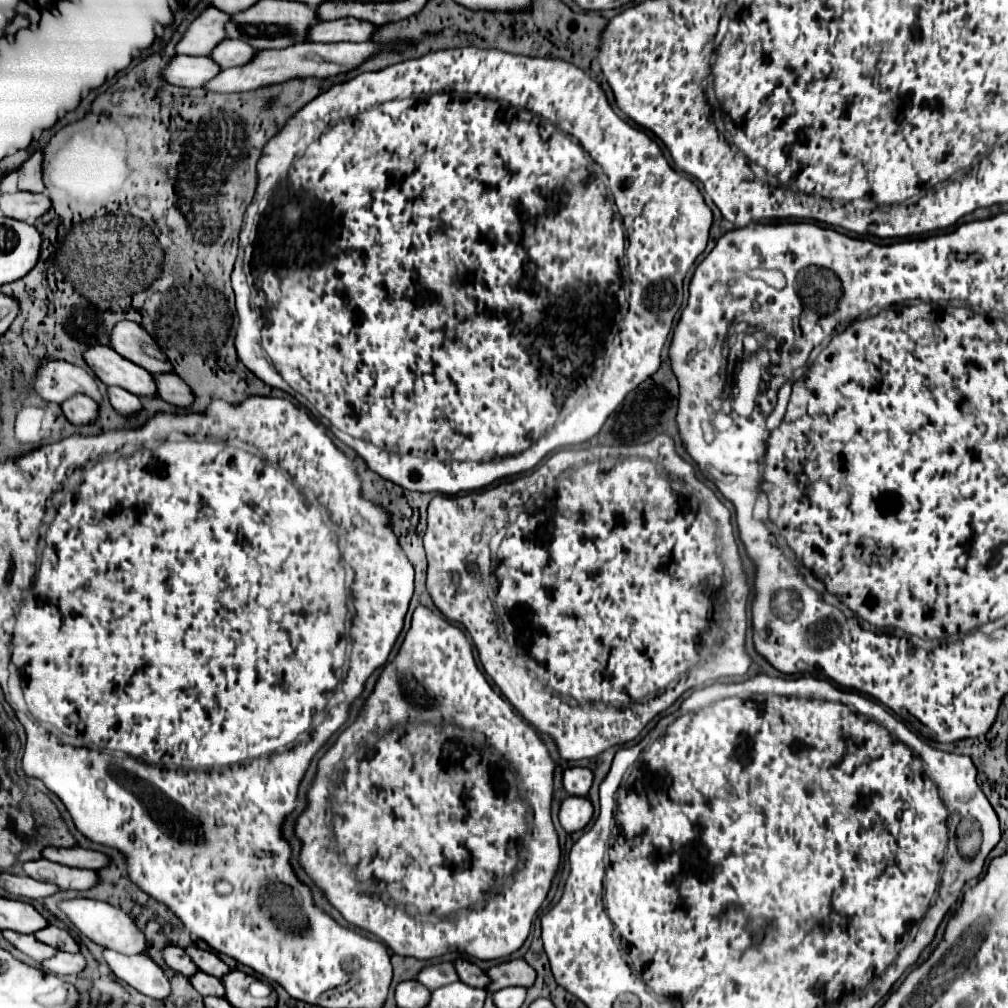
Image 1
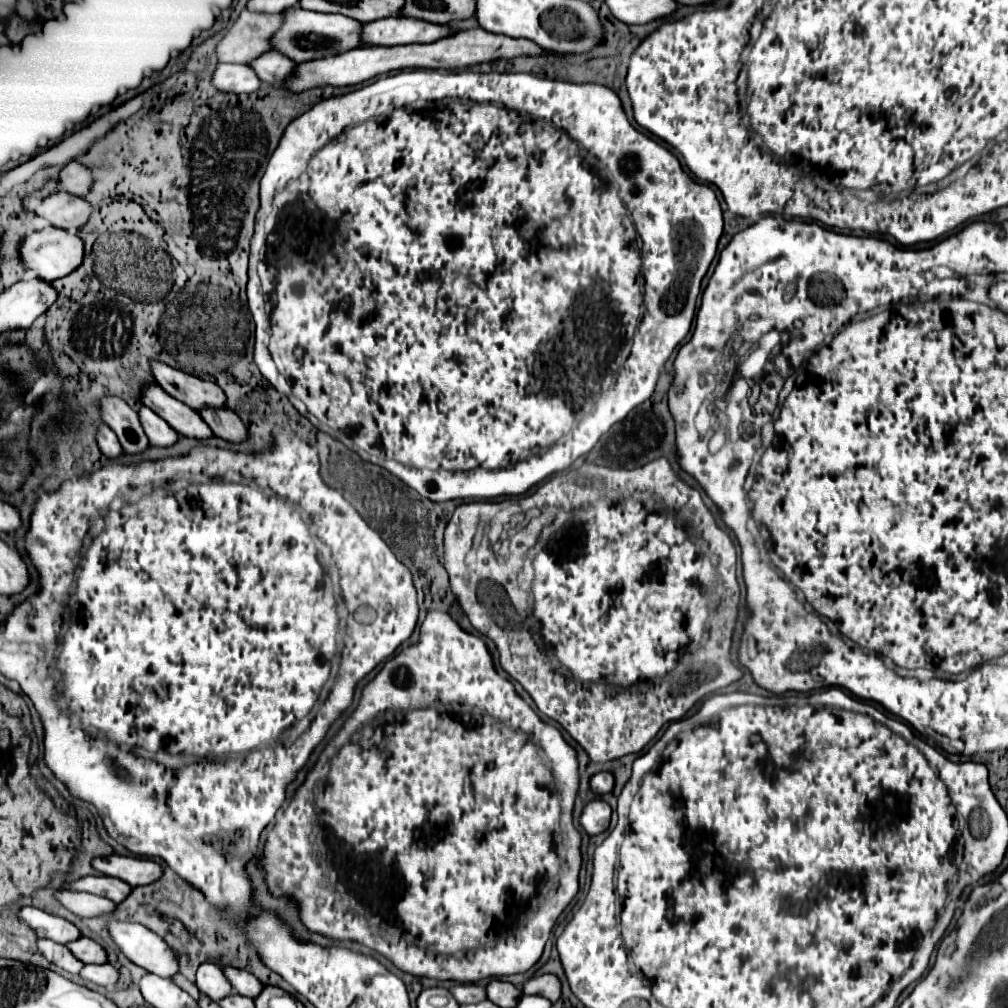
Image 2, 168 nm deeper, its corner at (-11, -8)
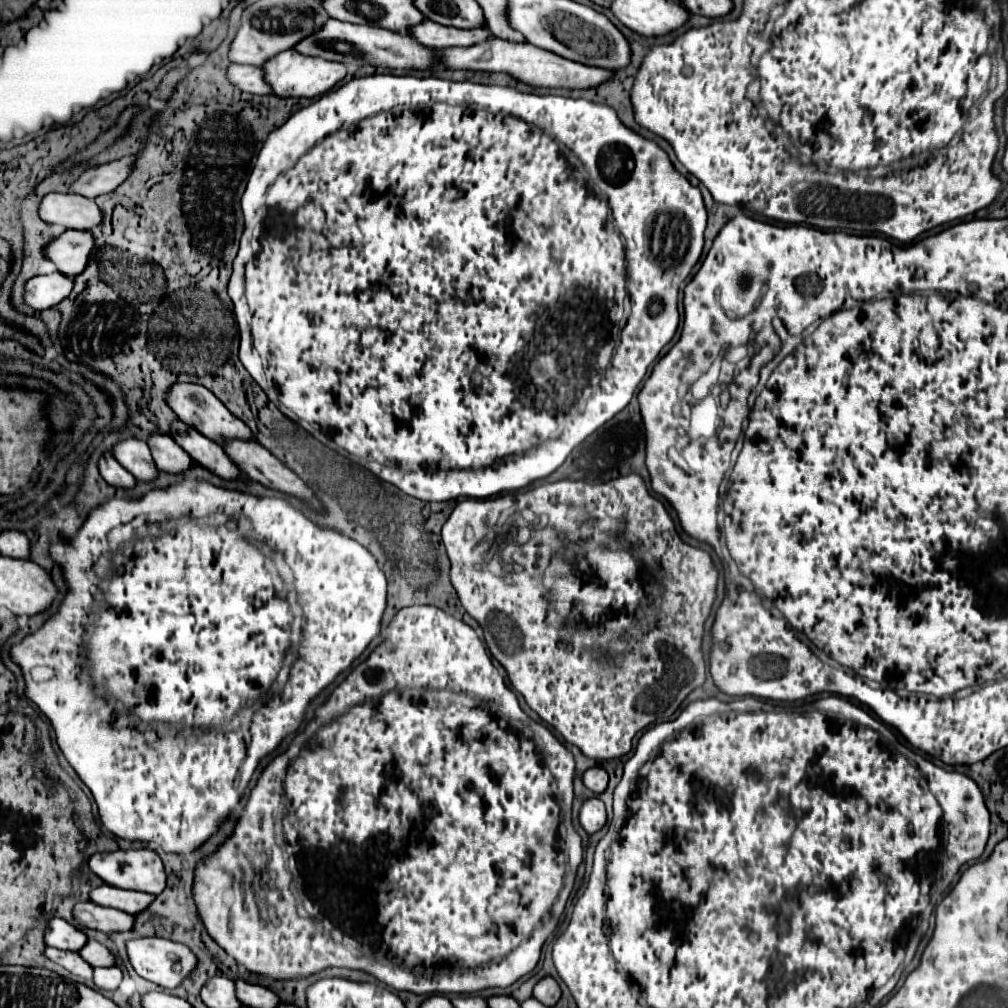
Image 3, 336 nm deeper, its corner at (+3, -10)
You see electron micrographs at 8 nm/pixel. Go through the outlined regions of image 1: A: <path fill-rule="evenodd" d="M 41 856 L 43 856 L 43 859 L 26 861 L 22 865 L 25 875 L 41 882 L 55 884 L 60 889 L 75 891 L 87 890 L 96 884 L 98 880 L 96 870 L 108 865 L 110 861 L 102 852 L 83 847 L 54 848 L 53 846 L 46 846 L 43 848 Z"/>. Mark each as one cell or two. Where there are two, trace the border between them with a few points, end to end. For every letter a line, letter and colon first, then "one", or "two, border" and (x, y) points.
A: two, border (43, 859), (69, 866), (95, 871)

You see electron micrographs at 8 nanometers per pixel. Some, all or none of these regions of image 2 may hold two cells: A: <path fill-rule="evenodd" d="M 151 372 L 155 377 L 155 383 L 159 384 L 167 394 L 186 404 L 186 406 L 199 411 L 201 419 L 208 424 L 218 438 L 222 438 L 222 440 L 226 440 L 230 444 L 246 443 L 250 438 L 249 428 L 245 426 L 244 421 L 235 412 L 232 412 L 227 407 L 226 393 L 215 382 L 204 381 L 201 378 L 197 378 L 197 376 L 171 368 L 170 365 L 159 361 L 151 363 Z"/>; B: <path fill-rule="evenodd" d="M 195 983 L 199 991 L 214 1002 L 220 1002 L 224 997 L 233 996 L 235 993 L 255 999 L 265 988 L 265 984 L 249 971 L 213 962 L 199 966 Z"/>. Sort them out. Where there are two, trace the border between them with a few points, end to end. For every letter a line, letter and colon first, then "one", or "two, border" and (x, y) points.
A: two, border (226, 407), (205, 405), (199, 411)
B: two, border (223, 966), (223, 974), (230, 983), (234, 993)

